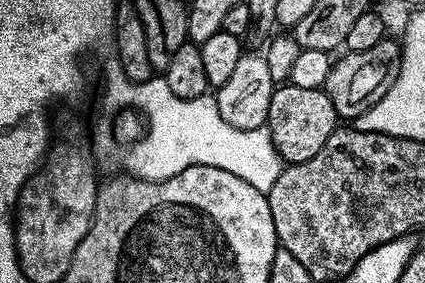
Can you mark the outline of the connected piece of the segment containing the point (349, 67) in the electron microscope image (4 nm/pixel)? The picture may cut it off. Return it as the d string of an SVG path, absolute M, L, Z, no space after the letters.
M386 39L375 43L375 47L370 47L367 51L346 52L344 56L333 61L324 90L329 94L338 118L356 119L361 113L375 107L375 103L379 103L379 99L383 99L383 95L391 91L399 75L401 47L396 40L393 42L392 39Z

